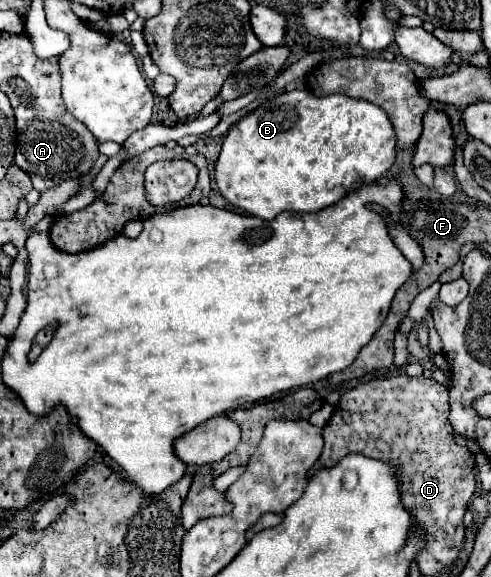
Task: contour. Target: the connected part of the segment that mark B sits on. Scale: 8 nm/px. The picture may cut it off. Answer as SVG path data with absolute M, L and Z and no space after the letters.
M296 89L264 101L230 129L216 161L216 185L228 203L248 215L270 221L282 211L316 213L330 207L362 187L364 181L374 183L382 179L394 159L396 135L388 115L380 107L346 95L316 97L306 89Z

